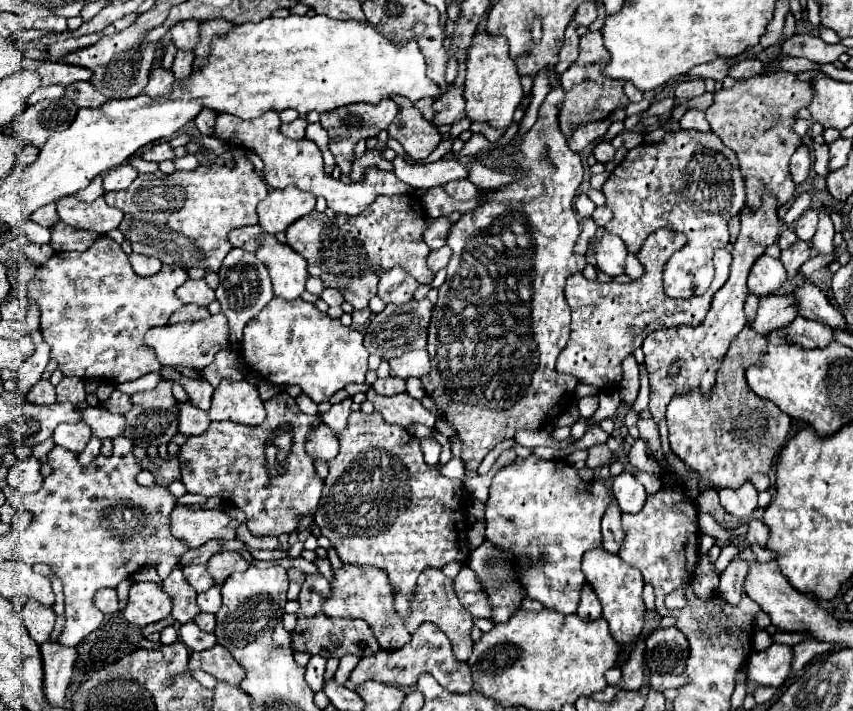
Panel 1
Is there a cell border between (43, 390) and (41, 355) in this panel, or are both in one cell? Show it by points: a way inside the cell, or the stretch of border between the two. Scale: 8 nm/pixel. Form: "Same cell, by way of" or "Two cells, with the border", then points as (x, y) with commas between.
Two cells, with the border (25, 399), (26, 395), (28, 394), (28, 391), (30, 391), (30, 389), (42, 378)

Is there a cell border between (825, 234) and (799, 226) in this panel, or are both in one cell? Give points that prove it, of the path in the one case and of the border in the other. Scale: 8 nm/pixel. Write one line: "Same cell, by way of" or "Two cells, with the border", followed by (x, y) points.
Two cells, with the border (810, 243), (811, 240), (814, 238), (814, 235), (816, 234), (818, 228), (820, 208)

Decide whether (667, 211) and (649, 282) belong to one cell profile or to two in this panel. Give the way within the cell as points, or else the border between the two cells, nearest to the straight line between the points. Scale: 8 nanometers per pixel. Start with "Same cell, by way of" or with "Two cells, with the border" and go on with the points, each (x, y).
Two cells, with the border (636, 255), (642, 249), (643, 242), (652, 233), (658, 231), (658, 229), (666, 228), (670, 229), (670, 231), (682, 233)

